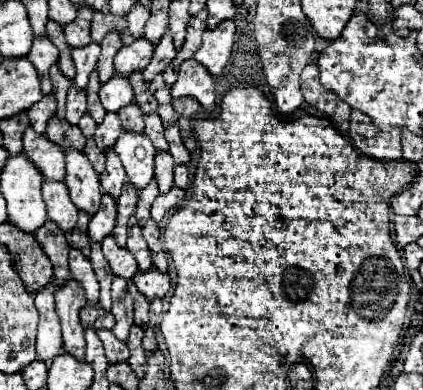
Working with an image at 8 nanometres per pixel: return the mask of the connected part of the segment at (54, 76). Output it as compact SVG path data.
M53 63L53 67L49 69L49 73L51 73L51 81L53 81L53 95L57 99L57 115L61 119L61 117L65 117L65 103L67 103L69 79L61 73L61 69L57 67L57 63Z

